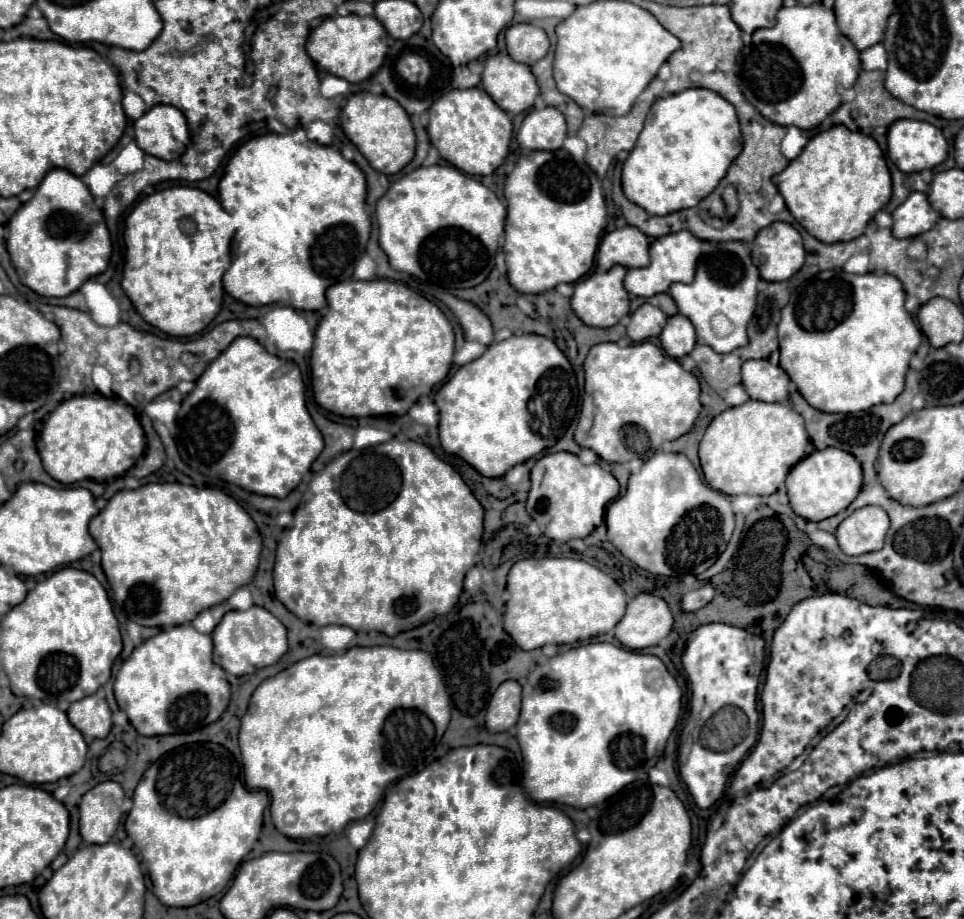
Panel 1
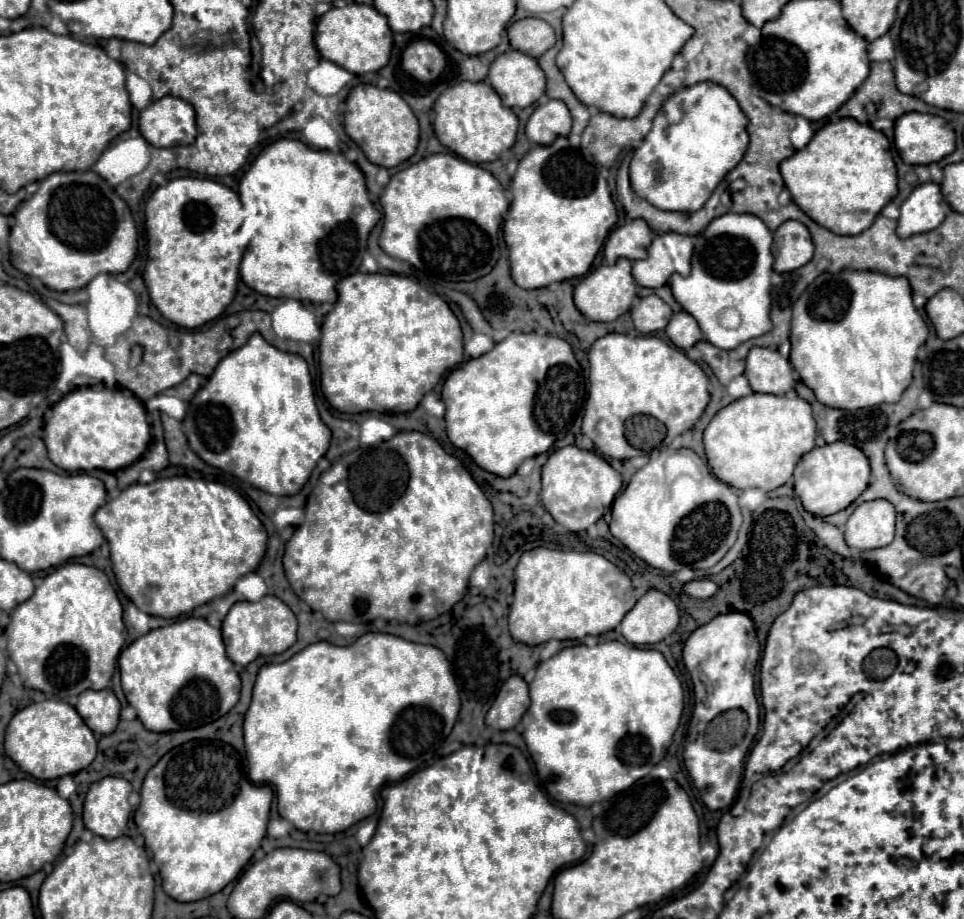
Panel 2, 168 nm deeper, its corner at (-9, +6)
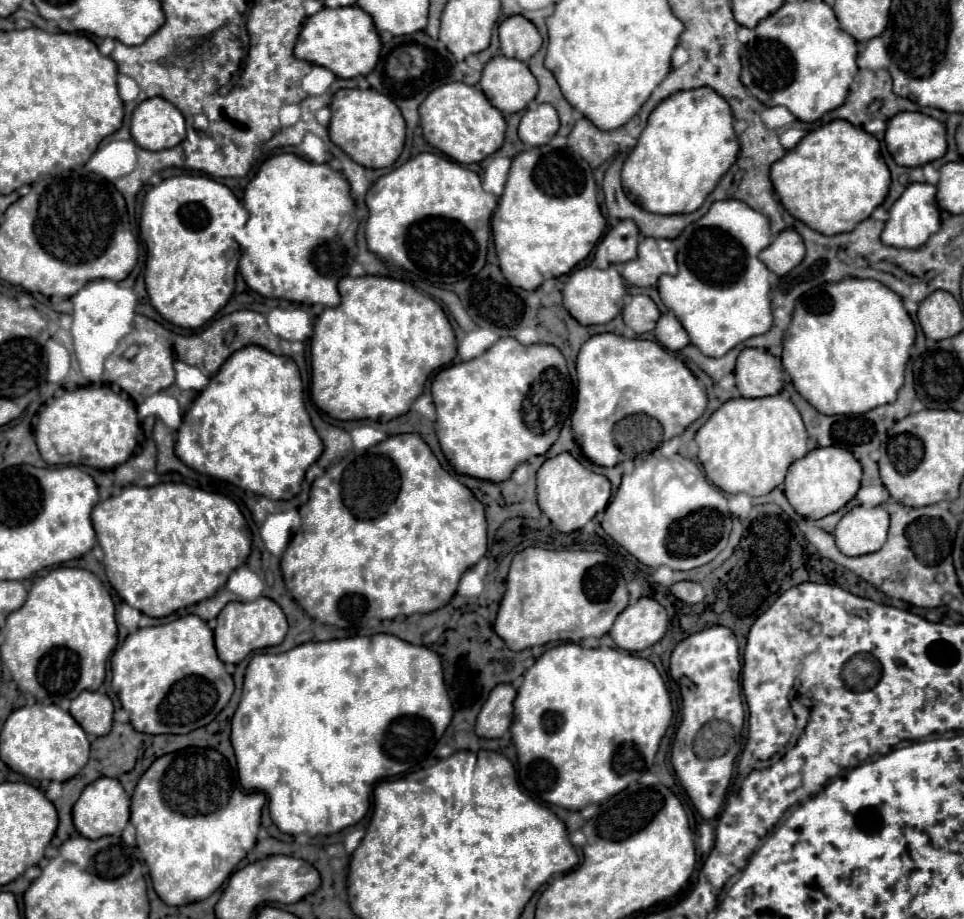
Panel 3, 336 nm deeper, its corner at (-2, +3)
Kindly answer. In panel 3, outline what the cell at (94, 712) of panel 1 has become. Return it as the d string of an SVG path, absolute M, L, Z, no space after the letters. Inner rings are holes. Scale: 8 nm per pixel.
M81 692L69 708L69 714L91 736L105 736L111 730L113 704L107 694Z

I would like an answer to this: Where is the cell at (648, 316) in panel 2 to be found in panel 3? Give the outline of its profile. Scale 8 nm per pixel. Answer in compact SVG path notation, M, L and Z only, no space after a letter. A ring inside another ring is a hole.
M629 296L623 308L623 322L635 332L645 334L655 328L659 320L659 308L649 296Z

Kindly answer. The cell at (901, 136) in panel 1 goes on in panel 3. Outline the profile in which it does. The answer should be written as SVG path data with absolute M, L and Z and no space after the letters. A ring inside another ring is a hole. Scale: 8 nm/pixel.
M901 112L887 122L885 144L899 166L925 166L947 152L945 126L921 112Z

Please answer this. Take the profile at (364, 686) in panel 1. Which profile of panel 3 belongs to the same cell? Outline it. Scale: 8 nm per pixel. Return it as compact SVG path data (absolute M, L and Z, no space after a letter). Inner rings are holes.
M391 634L355 636L355 638L341 638L341 640L329 640L329 642L305 642L283 654L255 654L247 664L243 696L231 720L231 744L237 756L239 782L242 789L247 792L263 792L265 796L269 796L271 820L281 832L287 832L293 836L297 834L330 835L341 832L343 828L357 824L367 814L369 796L373 792L373 786L379 780L413 772L423 766L429 752L433 750L437 740L443 736L445 728L449 726L451 716L453 716L453 708L451 708L451 699L439 656L425 646L413 646Z

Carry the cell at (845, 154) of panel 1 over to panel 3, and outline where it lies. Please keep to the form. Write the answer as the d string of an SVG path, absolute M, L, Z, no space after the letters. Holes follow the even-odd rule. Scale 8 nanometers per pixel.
M833 120L811 130L793 150L771 166L771 182L781 204L809 228L833 236L851 232L885 200L891 174L875 136L847 120Z

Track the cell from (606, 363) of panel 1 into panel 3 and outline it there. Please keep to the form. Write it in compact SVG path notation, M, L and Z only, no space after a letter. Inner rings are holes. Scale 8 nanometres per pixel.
M609 332L591 336L579 350L576 371L579 386L571 426L577 444L597 466L615 466L627 458L613 440L613 426L621 418L629 414L653 416L661 422L665 440L671 440L683 434L707 406L707 394L685 362L651 340L629 340Z

